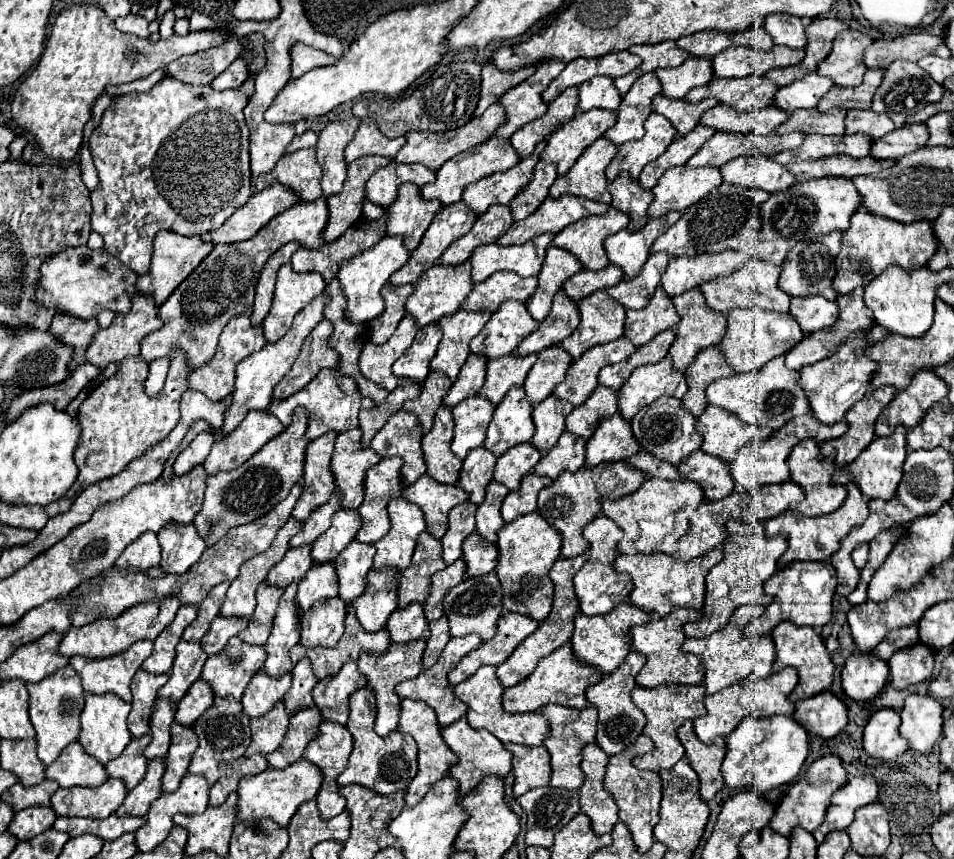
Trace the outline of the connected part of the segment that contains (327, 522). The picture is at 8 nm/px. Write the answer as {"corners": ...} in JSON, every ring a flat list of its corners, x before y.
{"corners":[[335,492,331,494,329,502,325,502,323,506,315,508,313,514,303,522,301,526,301,532,295,534,291,540,289,540,289,546,295,548,295,546,301,546,301,544,311,544,315,542,329,526,331,526,331,518,333,514,339,510,339,498,335,498]]}

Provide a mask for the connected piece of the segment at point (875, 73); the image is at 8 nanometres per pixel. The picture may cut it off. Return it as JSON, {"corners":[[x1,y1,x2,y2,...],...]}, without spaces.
{"corners":[[867,70,865,80,857,88,837,88,833,86,819,102,819,112,827,112,831,108,859,108,867,110,871,106,871,98,877,90,877,86,883,80,883,70]]}

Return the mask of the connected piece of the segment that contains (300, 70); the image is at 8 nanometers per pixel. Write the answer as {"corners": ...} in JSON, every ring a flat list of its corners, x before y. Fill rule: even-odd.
{"corners":[[293,44,291,48,291,74,293,78,297,76,303,76,305,72,309,72,311,68,317,68,317,66,327,66,331,62,335,62,335,58,323,50,317,50,317,48,311,48,307,44]]}

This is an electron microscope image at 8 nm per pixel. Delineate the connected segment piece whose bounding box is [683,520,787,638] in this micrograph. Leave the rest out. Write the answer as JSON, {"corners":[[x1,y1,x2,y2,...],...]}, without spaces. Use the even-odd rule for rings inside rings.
{"corners":[[727,522,727,538,723,542,723,560,715,564,707,574,707,592,705,604,701,608,703,616,699,622,687,622,683,626,687,638,707,638,717,632,723,624,729,622,733,610,737,606,756,604,767,606,773,598,763,592,765,580,777,570,777,560,785,552,787,542,783,536,765,538,763,522,753,522,749,526,739,526,739,522],[731,530,733,530,733,546,731,546]]}

